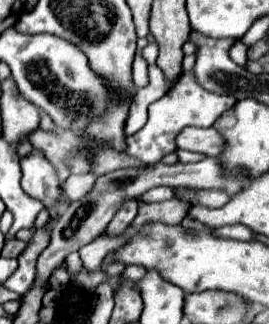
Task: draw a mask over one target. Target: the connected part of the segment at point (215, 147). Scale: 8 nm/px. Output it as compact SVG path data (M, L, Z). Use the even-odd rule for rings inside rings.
M214 127L184 129L184 133L180 133L176 143L178 143L178 149L198 151L198 153L208 155L208 157L218 157L224 151L224 137Z

